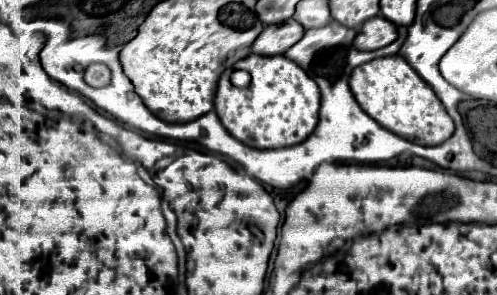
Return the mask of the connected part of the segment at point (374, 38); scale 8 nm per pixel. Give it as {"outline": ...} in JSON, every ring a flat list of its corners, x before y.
{"outline":[[374,16,372,20,366,20,362,24,352,46,358,50,378,50,392,44,396,36,398,36,396,26,390,20,384,20,382,16]]}

